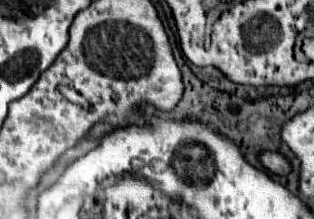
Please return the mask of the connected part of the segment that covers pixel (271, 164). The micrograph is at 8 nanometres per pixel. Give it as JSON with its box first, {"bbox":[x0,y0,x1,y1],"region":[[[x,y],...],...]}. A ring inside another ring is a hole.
{"bbox":[258,151,290,175],"region":[[[260,151],[258,161],[262,167],[266,167],[270,173],[274,175],[286,175],[290,171],[290,163],[280,155],[280,153],[272,153],[272,151]]]}

